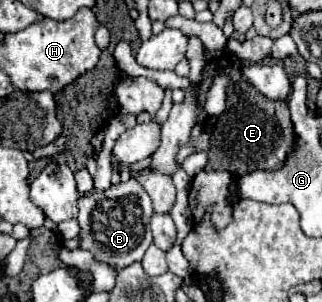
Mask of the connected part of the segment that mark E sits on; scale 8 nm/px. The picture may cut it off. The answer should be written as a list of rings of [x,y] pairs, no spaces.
[[[241,74],[239,82],[227,94],[227,106],[221,116],[209,116],[203,130],[211,138],[207,170],[229,170],[243,176],[255,170],[275,170],[283,166],[287,156],[295,150],[297,134],[291,122],[287,102],[271,102],[255,90]]]

